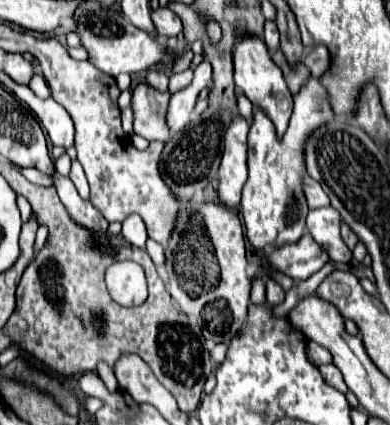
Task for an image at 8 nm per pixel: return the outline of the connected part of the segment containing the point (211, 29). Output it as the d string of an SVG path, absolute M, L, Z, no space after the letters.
M210 17L206 21L202 21L202 23L204 23L204 29L206 29L206 35L208 35L210 43L218 43L218 39L222 37L218 23L214 23L214 19L210 19Z

